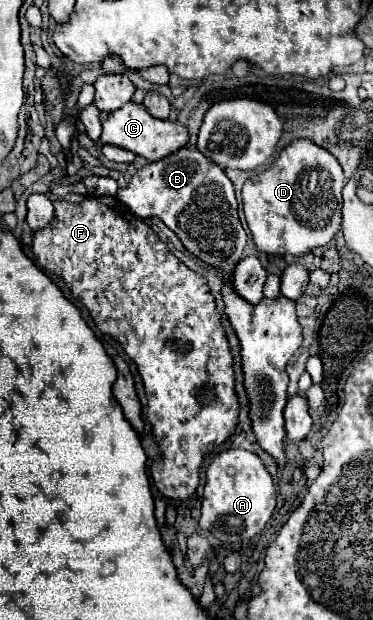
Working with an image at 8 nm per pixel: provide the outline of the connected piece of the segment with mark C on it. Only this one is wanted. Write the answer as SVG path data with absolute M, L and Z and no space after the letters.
M126 103L118 111L100 113L100 119L102 119L102 127L104 127L102 137L100 137L102 143L118 145L148 161L160 161L162 157L176 153L178 149L182 149L188 143L188 129L182 123L156 119L144 109L144 105L138 105L138 103Z

